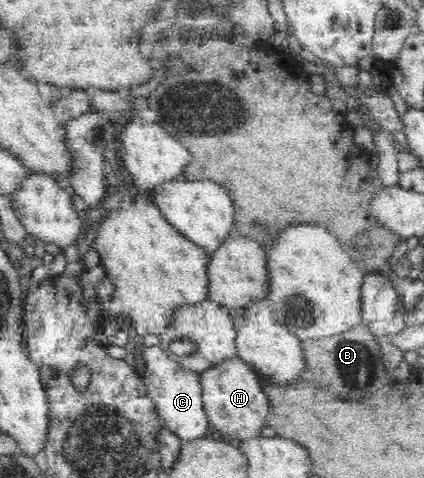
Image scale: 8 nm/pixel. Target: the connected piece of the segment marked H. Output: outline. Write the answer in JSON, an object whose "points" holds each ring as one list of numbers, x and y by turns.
{"points":[[239,357,226,360,225,363,215,366,200,376,204,388,205,409,212,424,212,431,235,443,263,437,263,428,270,424,272,400,264,392,261,376]]}

